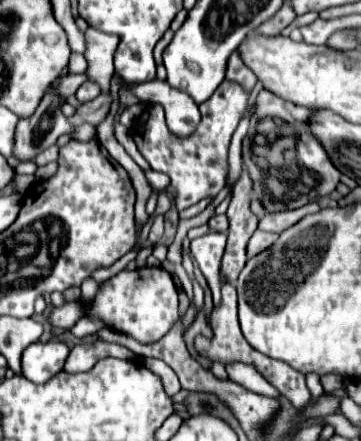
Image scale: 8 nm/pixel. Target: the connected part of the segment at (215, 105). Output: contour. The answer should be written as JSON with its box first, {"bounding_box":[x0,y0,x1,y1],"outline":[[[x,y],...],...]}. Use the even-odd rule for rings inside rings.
{"bounding_box":[132,81,248,209],"outline":[[[224,81],[214,95],[202,103],[202,121],[198,129],[188,137],[176,137],[164,133],[164,109],[162,105],[148,105],[132,129],[134,141],[140,153],[146,157],[154,171],[162,171],[172,179],[176,189],[176,207],[186,209],[204,197],[216,197],[224,189],[228,167],[228,145],[238,121],[248,103],[248,93],[232,81]]]}

